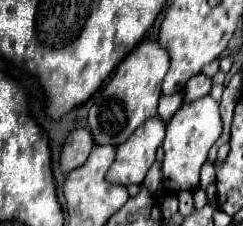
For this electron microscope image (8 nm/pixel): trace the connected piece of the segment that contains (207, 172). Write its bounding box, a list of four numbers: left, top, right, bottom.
[199,160,216,190]

